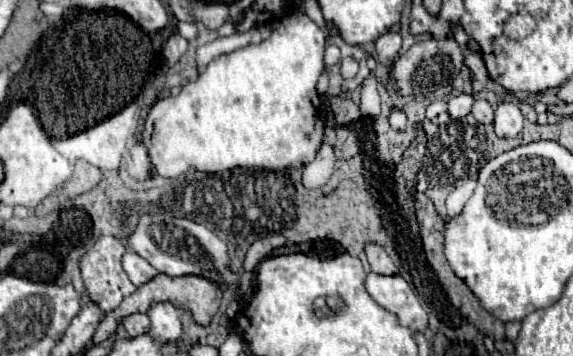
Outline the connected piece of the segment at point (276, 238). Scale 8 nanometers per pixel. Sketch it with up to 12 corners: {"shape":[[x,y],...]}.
{"shape":[[267,235],[249,247],[243,269],[255,271],[273,249],[285,245],[285,237]]}

